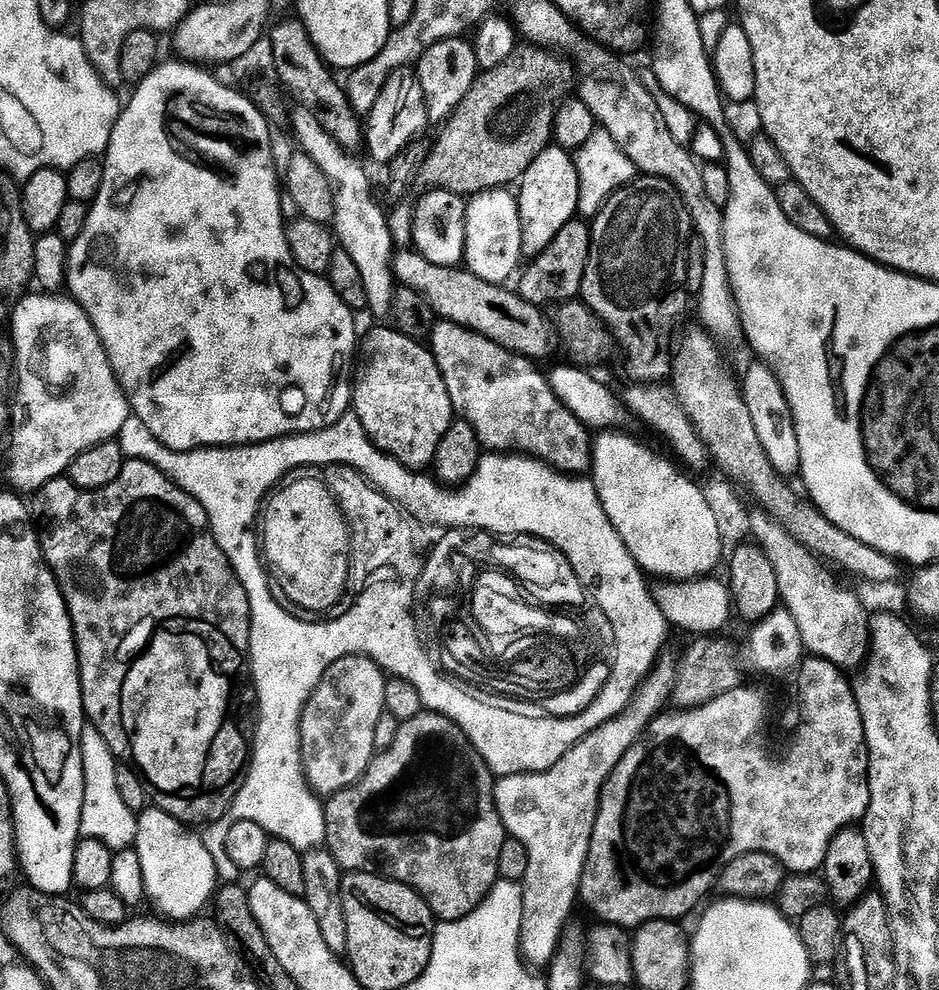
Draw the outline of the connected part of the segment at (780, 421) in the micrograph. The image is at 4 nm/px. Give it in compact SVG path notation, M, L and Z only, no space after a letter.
M756 362L756 365L742 376L742 387L746 410L750 410L750 422L754 422L754 434L758 436L758 442L761 443L770 466L781 478L790 478L788 476L792 475L795 477L800 470L796 424L792 421L792 411L778 378L767 364Z

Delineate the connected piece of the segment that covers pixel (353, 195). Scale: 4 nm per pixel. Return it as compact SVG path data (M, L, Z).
M298 112L298 115L295 113L292 118L293 126L301 151L307 153L334 185L335 218L332 228L339 247L354 260L362 277L367 311L372 311L378 318L387 313L389 315L395 301L396 279L391 266L396 247L389 232L387 215L374 202L367 172L351 157L353 155L347 149L322 130L318 120L309 112Z

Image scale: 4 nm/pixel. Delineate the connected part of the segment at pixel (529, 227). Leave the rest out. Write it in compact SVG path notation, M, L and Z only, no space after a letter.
M559 145L547 146L523 174L518 188L520 192L518 191L516 197L519 206L521 255L532 260L548 248L558 230L577 215L580 177L573 157Z

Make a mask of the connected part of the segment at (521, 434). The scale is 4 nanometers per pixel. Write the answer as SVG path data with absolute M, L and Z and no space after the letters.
M437 319L435 323L431 325L430 333L431 332L432 341L430 341L430 347L432 350L432 357L436 360L438 370L442 374L442 378L446 384L446 390L450 394L453 413L455 413L459 419L467 420L468 425L475 430L477 440L480 441L485 449L491 450L496 454L519 454L523 457L532 457L533 460L539 460L556 471L565 474L584 474L591 469L594 443L593 433L581 420L574 418L574 414L570 414L570 410L566 410L566 406L558 397L556 397L554 390L548 385L547 375L545 375L543 371L540 373L539 370L536 369L539 367L537 367L533 361L529 360L526 356L518 355L517 352L511 352L510 350L503 348L498 342L494 342L482 334L471 332L470 329L463 328L449 320Z

